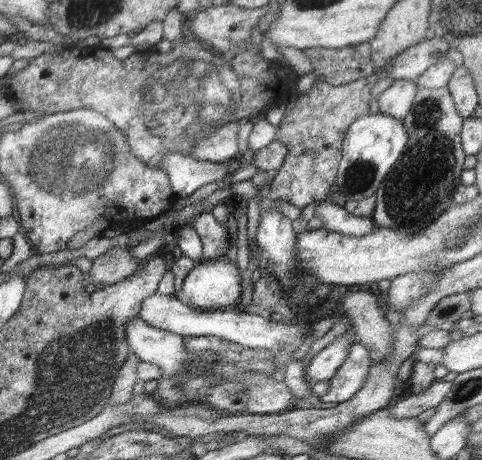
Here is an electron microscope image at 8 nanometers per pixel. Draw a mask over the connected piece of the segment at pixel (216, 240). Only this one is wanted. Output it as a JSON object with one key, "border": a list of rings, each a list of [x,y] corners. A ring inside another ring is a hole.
{"border":[[[212,211],[202,212],[193,222],[202,242],[204,260],[217,260],[227,254],[227,249],[233,245],[233,240],[227,229],[221,225]]]}

